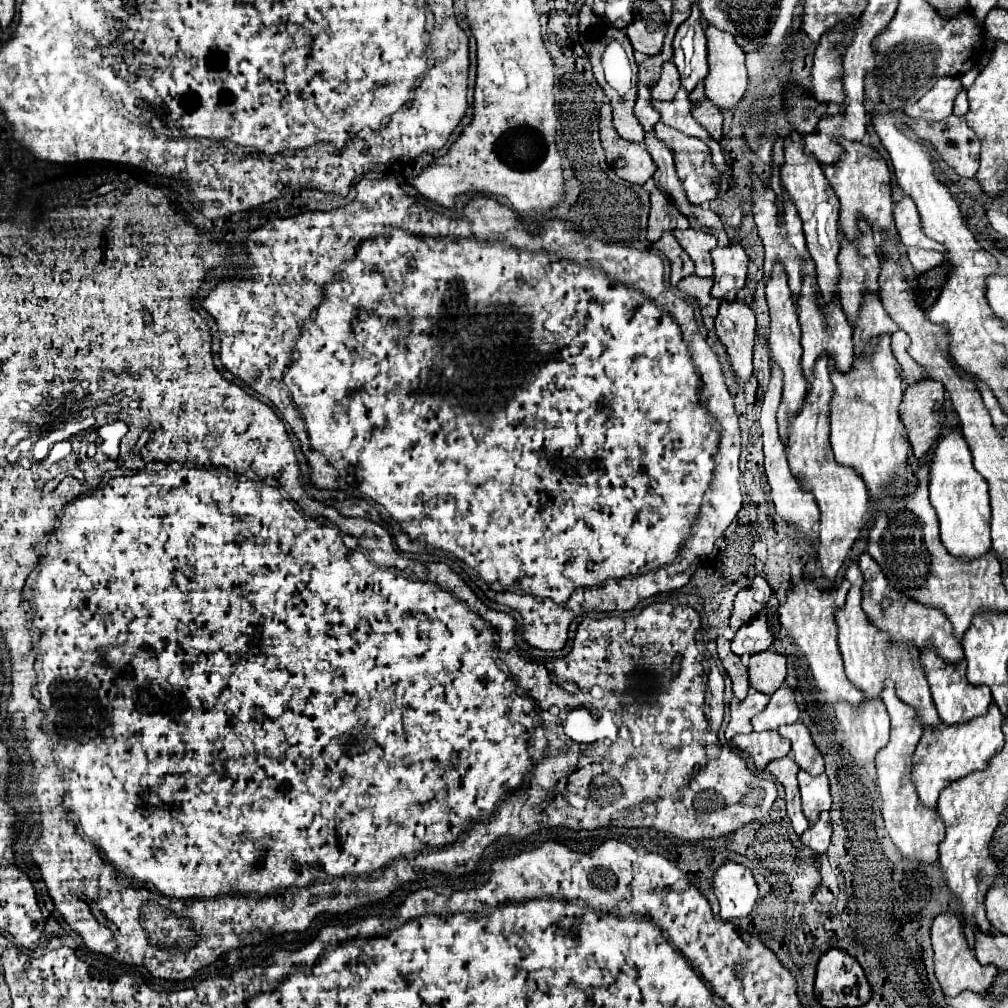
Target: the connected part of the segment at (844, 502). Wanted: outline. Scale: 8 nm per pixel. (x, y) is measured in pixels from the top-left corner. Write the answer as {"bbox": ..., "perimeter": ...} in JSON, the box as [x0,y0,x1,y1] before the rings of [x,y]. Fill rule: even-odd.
{"bbox":[788,354,868,582],"perimeter":[[[822,354],[814,366],[812,384],[804,396],[804,404],[798,414],[792,416],[788,426],[788,462],[790,470],[802,480],[804,488],[810,490],[820,508],[820,546],[818,546],[818,562],[824,570],[824,576],[834,582],[840,566],[844,564],[848,552],[852,550],[854,542],[862,526],[868,522],[868,490],[860,474],[852,468],[846,468],[834,460],[832,446],[830,446],[830,400],[834,386],[830,382],[826,356]]]}

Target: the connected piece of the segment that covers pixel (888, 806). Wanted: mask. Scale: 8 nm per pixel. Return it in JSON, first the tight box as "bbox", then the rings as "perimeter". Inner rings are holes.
{"bbox":[876,682,944,862],"perimeter":[[[884,682],[882,700],[888,708],[890,716],[890,742],[876,754],[876,770],[878,770],[878,786],[880,786],[880,798],[882,798],[882,816],[884,826],[896,844],[896,848],[906,858],[916,858],[922,862],[936,862],[938,860],[938,844],[944,840],[944,824],[936,810],[920,804],[916,786],[910,778],[912,770],[912,754],[918,746],[918,740],[922,736],[922,724],[918,722],[916,710],[908,704],[904,704],[896,692],[892,682]]]}

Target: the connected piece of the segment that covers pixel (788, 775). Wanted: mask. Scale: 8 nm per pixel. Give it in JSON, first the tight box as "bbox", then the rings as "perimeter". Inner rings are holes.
{"bbox":[766,756,808,836],"perimeter":[[[784,756],[784,758],[778,758],[778,760],[772,760],[766,770],[770,774],[774,774],[778,778],[778,782],[782,782],[784,790],[786,790],[786,804],[788,804],[788,816],[792,820],[792,826],[796,830],[796,834],[800,836],[806,828],[808,828],[808,820],[804,818],[802,814],[802,808],[800,808],[800,792],[798,792],[798,780],[796,780],[796,774],[798,774],[798,764],[792,760],[792,756]]]}

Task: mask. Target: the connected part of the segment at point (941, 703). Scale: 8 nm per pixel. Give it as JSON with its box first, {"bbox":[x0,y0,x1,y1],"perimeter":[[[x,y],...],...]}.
{"bbox":[922,644,992,724],"perimeter":[[[926,644],[922,650],[922,664],[926,668],[934,706],[946,724],[968,722],[968,720],[984,716],[988,712],[988,706],[992,702],[992,694],[990,694],[988,686],[974,686],[966,680],[966,660],[956,662],[956,664],[948,664],[936,654],[936,650],[932,646]]]}

